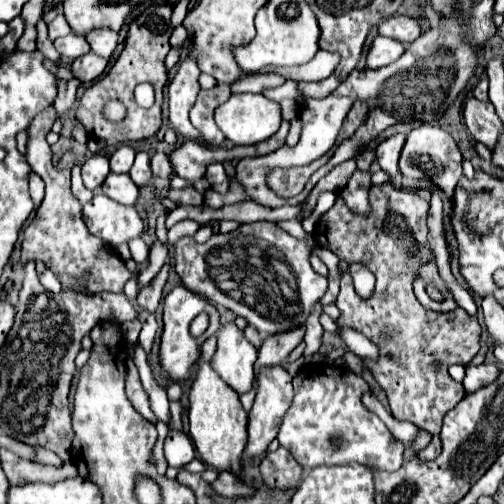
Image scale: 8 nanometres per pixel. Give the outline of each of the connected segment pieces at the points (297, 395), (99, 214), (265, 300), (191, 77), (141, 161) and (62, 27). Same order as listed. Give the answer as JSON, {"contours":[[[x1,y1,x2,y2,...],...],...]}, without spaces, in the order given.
{"contours":[[[326,362,306,364,294,376,294,400,278,432,280,446,304,468,360,462,368,468,398,470,402,466,404,446,400,440,392,442,392,434,382,420,364,408,360,396,368,390,368,384,358,374,328,366]],[[100,192,82,208,82,214,88,230,114,248,128,244,144,230,144,222,134,206,122,206]],[[272,222,242,224,234,232,214,234,204,244,182,236,172,250,174,270,188,290,246,318,262,338,306,326,314,304,328,288,328,280,312,270,306,244]],[[190,56,182,58,178,72,168,86,168,110,170,110,170,124,176,132,180,132,184,138,192,142,204,144,198,130,188,120,188,112,194,106,196,96,200,92,198,76,200,76,198,60]],[[138,152,134,166,130,170,130,178,142,188,146,184,150,184,152,180,152,170,150,170,150,156,146,152]],[[60,11,58,16,48,24,48,36,50,36,50,40,56,40,58,36,66,36,68,32,70,32,70,26]]]}

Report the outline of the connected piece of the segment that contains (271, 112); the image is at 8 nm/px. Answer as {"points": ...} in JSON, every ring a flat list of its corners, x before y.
{"points":[[232,94,224,104,220,104,216,108,214,114,216,126,224,132,224,136,234,142,236,146,240,144,258,144,266,138,270,138,272,134,276,134,276,130,280,128,280,106,268,98,264,98,262,94]]}

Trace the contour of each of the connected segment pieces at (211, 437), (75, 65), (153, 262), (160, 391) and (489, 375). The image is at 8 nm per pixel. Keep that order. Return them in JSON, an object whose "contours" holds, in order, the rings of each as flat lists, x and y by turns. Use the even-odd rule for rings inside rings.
{"contours":[[[208,338,200,346,200,358,198,358,198,370,192,378,190,384,190,438,198,450,198,456,208,464,218,470,232,470,238,472,240,464,238,460,242,458,244,446,246,446,246,424,248,424,248,414,240,404,240,396,234,388,224,384,220,376,212,368,212,356,216,352,216,338]],[[88,52,88,54,84,54,72,62,72,74,82,82,92,82,104,74,106,66,108,66,108,60]],[[156,242,152,248,150,248,150,262,148,266,140,272,138,276,138,290,142,290,144,286,150,284,150,280,160,272,160,268,168,262,168,244,162,244,162,242]],[[136,344,134,364,136,364,138,372,140,372,142,386,144,386,146,394,148,394,148,398,150,398,152,412,154,412,160,420,168,422,170,412,168,412,168,396,166,396,166,390,156,382,156,378,154,378,154,374,152,374,152,370,150,370,150,366,148,366,148,362,146,362,146,354,144,354,144,350,142,350,138,344]],[[484,362,480,366,468,364,462,384,464,384,466,392,476,392,478,388,494,382,498,376,500,376,500,368,496,364,488,364,488,362]]]}

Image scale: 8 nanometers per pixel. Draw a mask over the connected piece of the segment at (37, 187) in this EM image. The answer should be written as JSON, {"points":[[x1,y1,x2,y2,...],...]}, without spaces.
{"points":[[36,172,30,174,30,194,32,194,32,200,34,200,36,206,38,206,38,204,42,202,42,198,44,198,44,180,42,180]]}

